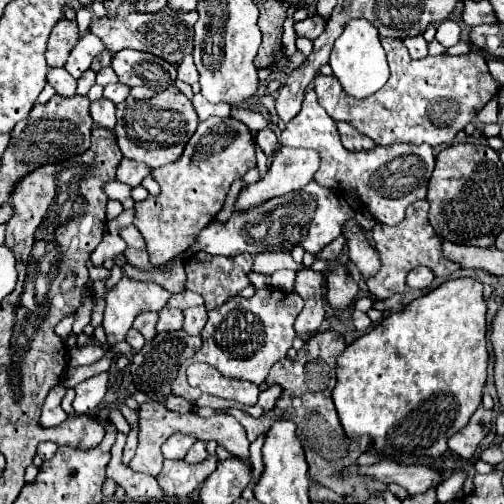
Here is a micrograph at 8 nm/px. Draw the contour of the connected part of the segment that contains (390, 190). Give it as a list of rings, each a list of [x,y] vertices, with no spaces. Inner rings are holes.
[[[313,88],[305,92],[301,112],[281,130],[279,142],[285,146],[313,148],[321,156],[319,172],[315,182],[327,186],[329,190],[339,190],[341,194],[357,194],[359,202],[369,210],[369,214],[387,226],[397,226],[409,204],[423,200],[427,196],[427,184],[435,166],[435,154],[431,146],[415,144],[395,144],[395,146],[377,146],[369,152],[351,152],[341,146],[339,132],[331,116],[319,106],[317,94]]]

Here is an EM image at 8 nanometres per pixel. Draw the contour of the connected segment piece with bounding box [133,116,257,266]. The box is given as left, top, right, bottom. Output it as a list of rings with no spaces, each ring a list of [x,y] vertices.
[[[215,116],[199,122],[183,156],[177,162],[153,170],[161,192],[135,204],[133,224],[147,242],[151,264],[161,266],[175,254],[185,252],[199,236],[199,230],[203,230],[221,210],[233,180],[243,178],[255,164],[251,130],[243,122]]]

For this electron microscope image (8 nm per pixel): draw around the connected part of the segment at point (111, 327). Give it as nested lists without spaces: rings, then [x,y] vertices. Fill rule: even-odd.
[[[123,276],[105,298],[103,328],[109,344],[123,342],[137,314],[145,310],[159,312],[169,300],[169,292],[153,282],[135,282]]]

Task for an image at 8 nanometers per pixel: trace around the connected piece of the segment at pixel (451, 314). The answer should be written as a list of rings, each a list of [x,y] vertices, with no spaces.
[[[459,278],[459,280],[449,280],[445,284],[441,284],[439,288],[431,290],[427,296],[413,300],[411,304],[405,306],[403,312],[391,314],[387,316],[381,324],[377,324],[371,332],[363,334],[361,338],[357,338],[353,344],[349,344],[345,348],[345,352],[337,358],[337,384],[333,390],[333,402],[341,420],[341,426],[345,430],[345,434],[351,440],[357,440],[359,436],[367,434],[371,438],[371,448],[377,456],[381,456],[383,460],[393,460],[393,462],[407,462],[419,456],[441,456],[447,452],[447,440],[459,432],[461,428],[467,426],[469,418],[473,416],[473,412],[477,410],[477,406],[481,404],[481,390],[483,384],[487,380],[487,328],[485,328],[485,314],[487,314],[487,306],[483,300],[483,286],[479,282],[475,282],[473,278]]]

